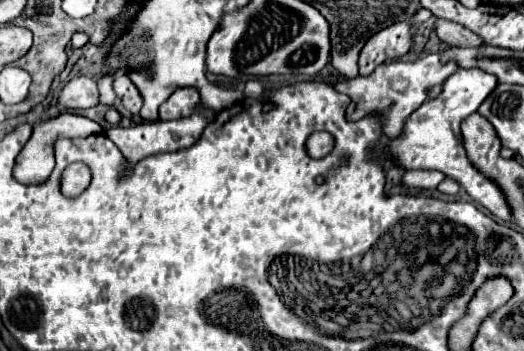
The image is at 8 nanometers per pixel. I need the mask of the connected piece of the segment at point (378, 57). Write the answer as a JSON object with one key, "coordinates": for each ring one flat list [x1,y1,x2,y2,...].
{"coordinates":[[395,23,371,35,359,55,359,73,369,75,377,65,407,55,411,51,411,25,409,23]]}

